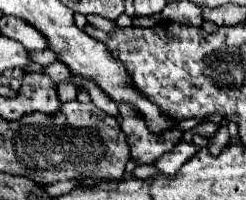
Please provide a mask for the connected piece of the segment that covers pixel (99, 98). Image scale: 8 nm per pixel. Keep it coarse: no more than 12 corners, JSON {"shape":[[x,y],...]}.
{"shape":[[81,84],[91,102],[111,116],[117,116],[117,104],[97,86]]}

